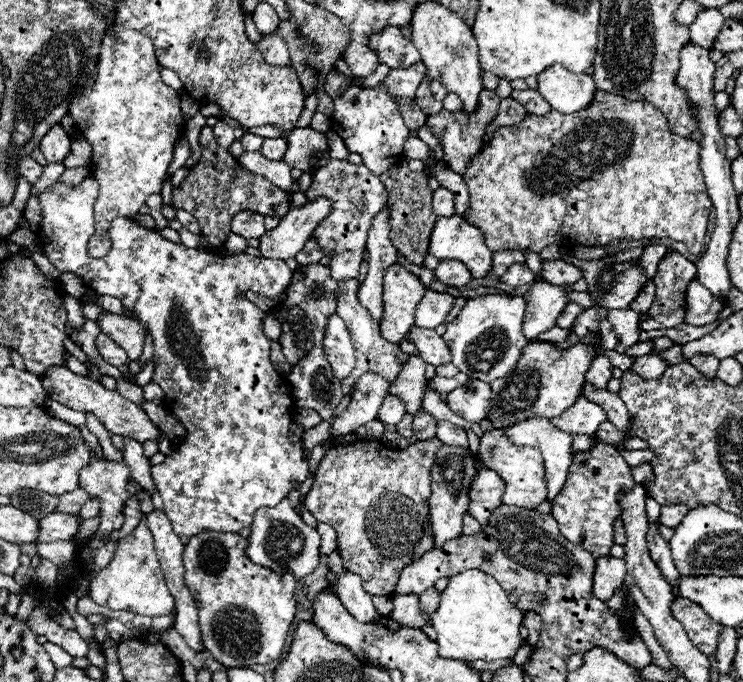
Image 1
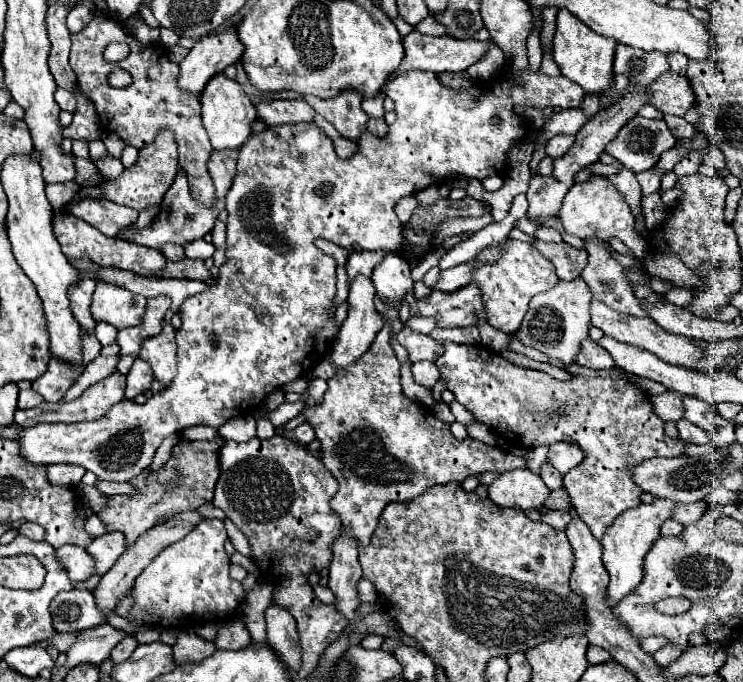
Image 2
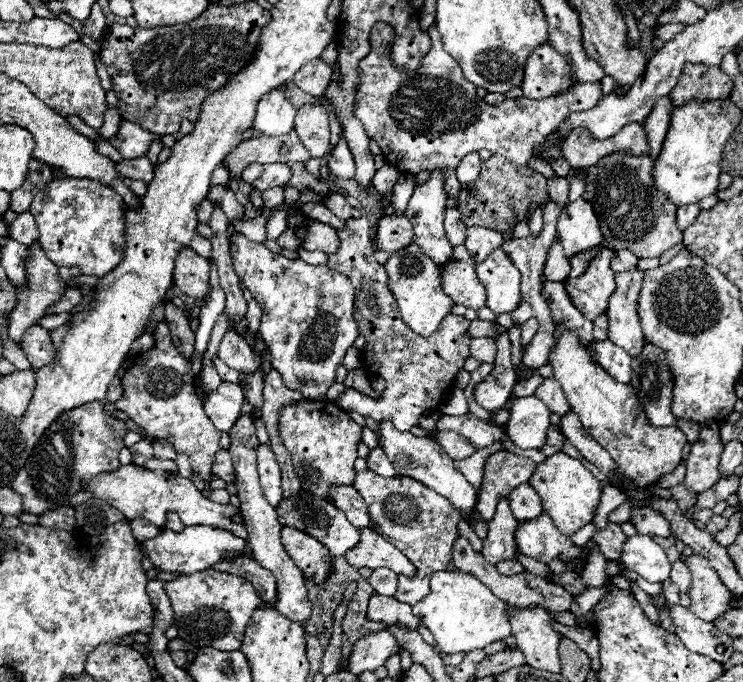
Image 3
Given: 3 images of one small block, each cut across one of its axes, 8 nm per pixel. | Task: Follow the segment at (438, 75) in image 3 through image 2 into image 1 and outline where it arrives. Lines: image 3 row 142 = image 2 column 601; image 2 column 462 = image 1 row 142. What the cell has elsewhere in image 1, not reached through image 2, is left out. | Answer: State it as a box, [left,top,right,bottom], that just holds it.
[332,62,426,176]

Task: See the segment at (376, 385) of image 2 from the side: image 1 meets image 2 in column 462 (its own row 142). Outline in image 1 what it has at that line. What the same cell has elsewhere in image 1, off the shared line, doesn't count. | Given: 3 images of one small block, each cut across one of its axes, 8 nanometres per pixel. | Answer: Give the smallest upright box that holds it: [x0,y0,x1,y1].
[426,90,500,174]

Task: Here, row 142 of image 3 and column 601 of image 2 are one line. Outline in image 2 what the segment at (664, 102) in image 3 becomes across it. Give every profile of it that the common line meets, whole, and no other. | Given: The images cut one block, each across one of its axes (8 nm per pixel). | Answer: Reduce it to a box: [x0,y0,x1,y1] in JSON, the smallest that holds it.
[586,646,612,664]

